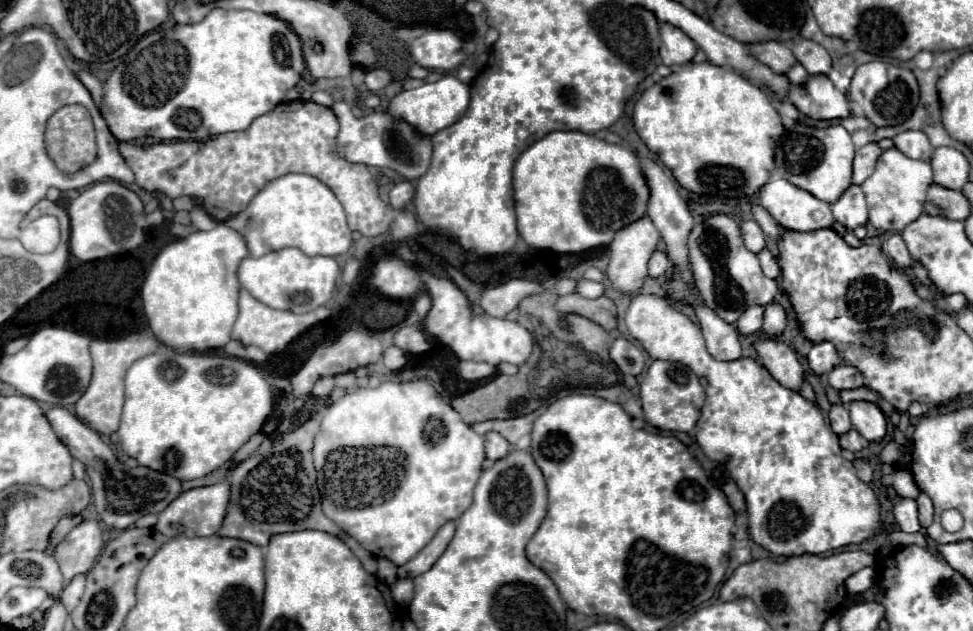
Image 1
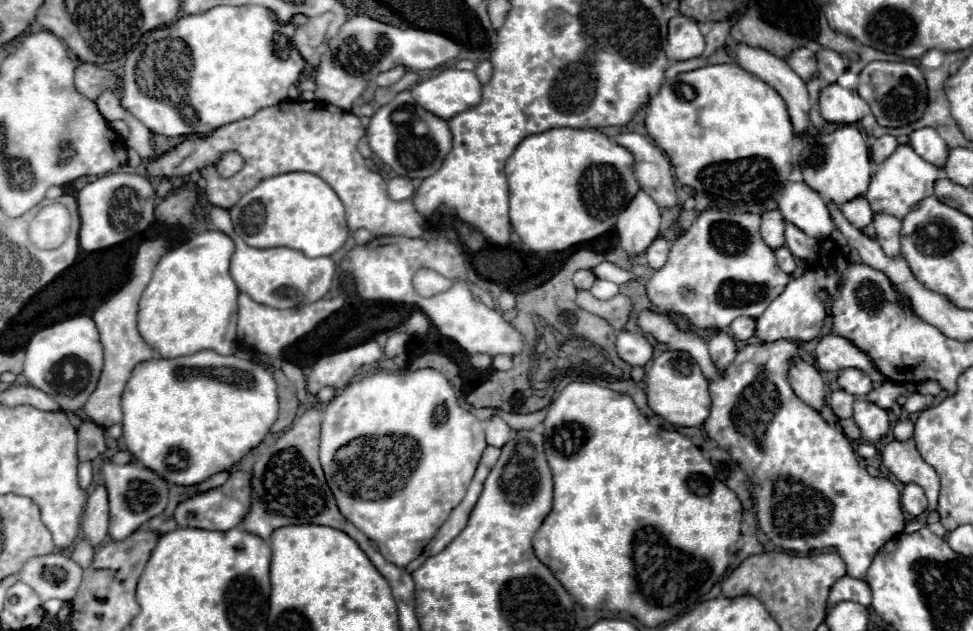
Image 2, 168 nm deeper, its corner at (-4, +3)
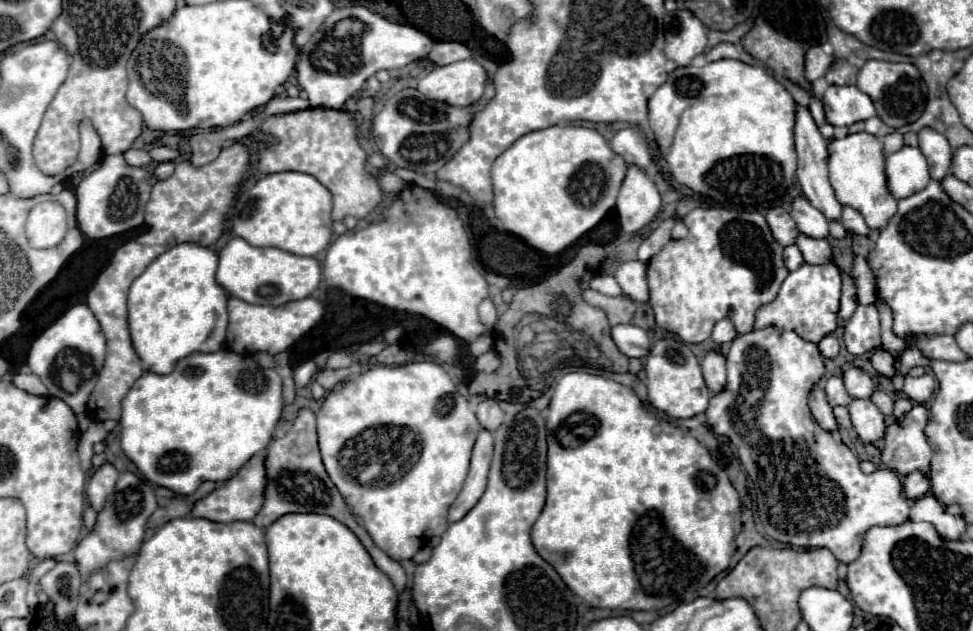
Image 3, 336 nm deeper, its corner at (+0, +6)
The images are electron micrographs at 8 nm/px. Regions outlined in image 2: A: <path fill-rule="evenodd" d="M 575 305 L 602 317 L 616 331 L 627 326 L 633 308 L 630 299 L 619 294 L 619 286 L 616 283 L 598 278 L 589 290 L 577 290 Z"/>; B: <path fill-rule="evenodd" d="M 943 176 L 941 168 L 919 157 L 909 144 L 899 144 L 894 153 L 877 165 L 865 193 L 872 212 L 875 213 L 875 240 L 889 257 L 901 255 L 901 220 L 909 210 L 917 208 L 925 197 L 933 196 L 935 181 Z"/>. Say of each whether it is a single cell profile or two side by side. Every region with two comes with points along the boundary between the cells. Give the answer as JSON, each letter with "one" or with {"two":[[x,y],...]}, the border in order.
{"A":{"two":[[588,290],[596,297],[602,299],[619,294]]},"B":{"two":[[875,214],[880,212],[890,213],[900,220]]}}

